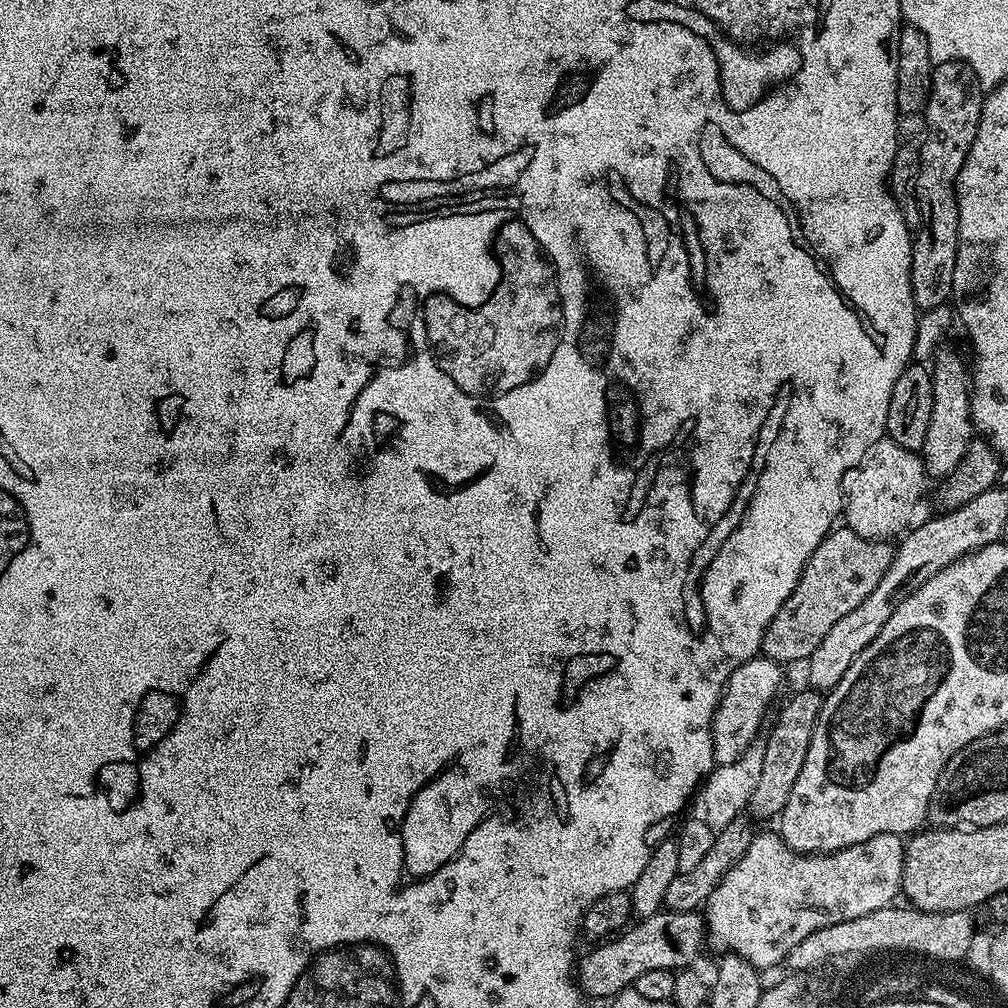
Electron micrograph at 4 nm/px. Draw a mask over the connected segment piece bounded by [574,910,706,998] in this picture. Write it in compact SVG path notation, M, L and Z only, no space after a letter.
M661 910L654 913L645 920L637 919L627 930L613 935L607 942L597 943L592 946L588 953L581 955L578 960L578 967L574 975L579 983L580 991L585 997L606 996L613 998L624 988L631 988L641 974L646 974L649 970L684 970L696 960L696 955L706 944L706 929L704 926L704 917L699 911L694 912L670 912Z

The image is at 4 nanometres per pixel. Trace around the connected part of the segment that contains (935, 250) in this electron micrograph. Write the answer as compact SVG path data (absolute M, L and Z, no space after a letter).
M961 60L937 63L932 70L932 89L922 113L924 144L919 145L920 169L916 201L920 207L920 227L912 242L910 282L917 309L942 308L951 301L954 262L958 258L958 202L956 179L968 157L980 121L982 89L974 82L972 67Z

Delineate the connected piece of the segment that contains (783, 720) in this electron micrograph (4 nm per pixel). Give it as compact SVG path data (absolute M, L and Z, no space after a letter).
M807 690L808 692L796 692L780 708L780 713L776 716L776 721L772 724L772 729L766 732L766 758L762 762L762 774L758 774L758 786L748 799L747 811L751 813L757 821L768 820L779 817L781 810L790 799L790 790L794 790L794 782L798 779L798 774L802 770L802 762L806 762L806 750L810 750L810 738L814 734L814 726L818 722L818 714L824 705L824 696L819 691Z

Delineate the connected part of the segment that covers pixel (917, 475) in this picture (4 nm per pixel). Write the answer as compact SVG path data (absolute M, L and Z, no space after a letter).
M887 438L874 442L862 462L844 475L843 523L867 540L891 541L892 536L899 537L913 523L916 503L924 492L924 480L924 462L917 453Z

